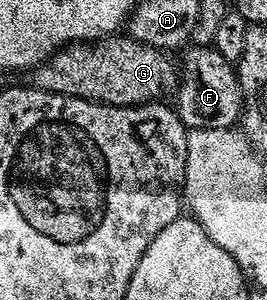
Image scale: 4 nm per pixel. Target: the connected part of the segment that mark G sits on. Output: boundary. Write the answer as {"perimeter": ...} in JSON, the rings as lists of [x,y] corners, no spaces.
{"perimeter":[[[113,34],[102,40],[69,44],[58,52],[52,53],[42,64],[31,69],[31,87],[41,88],[43,92],[53,92],[63,96],[73,96],[83,100],[93,100],[96,104],[113,104],[119,108],[130,108],[133,104],[150,104],[161,99],[164,91],[175,89],[178,72],[172,69],[165,53],[159,48],[151,48],[132,39],[127,34]]]}

